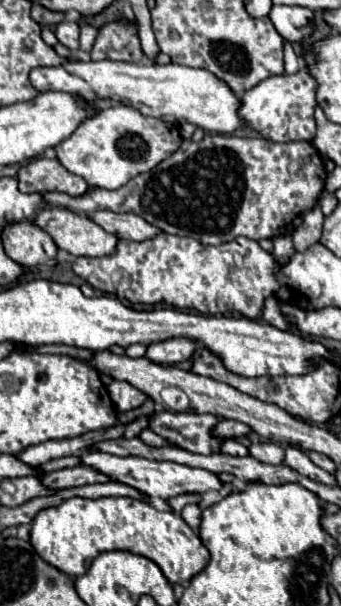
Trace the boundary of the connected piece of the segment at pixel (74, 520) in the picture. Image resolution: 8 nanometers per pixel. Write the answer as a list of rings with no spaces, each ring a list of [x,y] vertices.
[[[72,497],[70,501],[64,501],[62,505],[54,509],[42,509],[38,517],[34,517],[30,525],[30,543],[34,545],[36,553],[50,563],[52,567],[60,569],[62,573],[70,577],[80,577],[88,571],[92,559],[98,553],[104,551],[130,551],[142,557],[152,559],[164,573],[164,577],[172,585],[186,585],[194,575],[198,575],[210,561],[210,551],[204,547],[200,541],[198,533],[186,525],[186,521],[176,515],[174,511],[158,511],[150,503],[132,499],[132,497],[102,497],[102,499],[82,499],[82,497]]]

